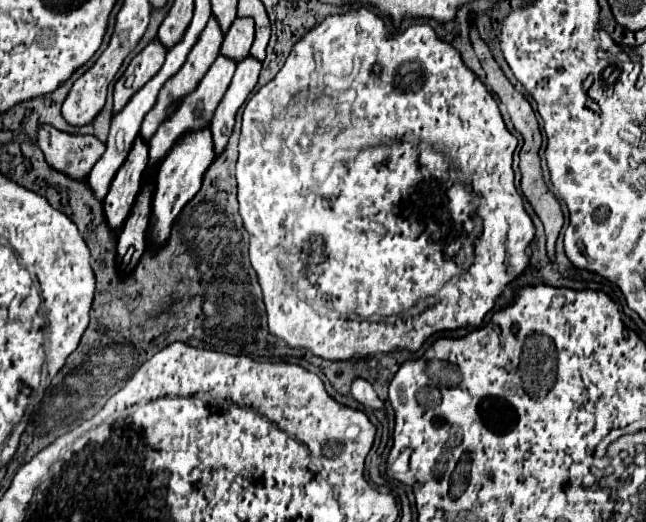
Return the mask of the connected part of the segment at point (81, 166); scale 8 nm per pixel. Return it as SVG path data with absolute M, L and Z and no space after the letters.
M42 126L42 130L38 130L38 146L50 166L76 180L84 180L106 150L94 136L66 134L54 130L54 126Z

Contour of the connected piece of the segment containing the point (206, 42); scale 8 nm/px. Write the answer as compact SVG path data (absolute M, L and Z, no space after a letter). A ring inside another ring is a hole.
M210 18L208 24L206 24L206 28L202 30L202 34L198 36L198 42L196 42L194 48L190 50L186 62L182 64L182 68L178 70L178 74L174 74L174 78L170 78L170 82L166 82L166 86L162 86L162 90L160 90L160 94L158 94L158 102L154 104L154 110L150 110L150 114L146 114L146 118L144 118L144 122L142 122L142 130L140 130L142 138L150 140L150 136L152 136L154 130L158 128L158 124L176 108L178 100L196 88L198 80L202 80L202 74L206 74L206 70L212 66L214 58L218 58L220 46L222 46L222 38L224 38L224 34L218 30L218 22L214 22L214 18Z

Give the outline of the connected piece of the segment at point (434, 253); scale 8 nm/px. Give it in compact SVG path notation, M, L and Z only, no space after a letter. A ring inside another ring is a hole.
M360 8L360 10L350 10L350 12L346 12L346 14L334 14L334 16L330 16L330 18L326 18L326 20L324 20L324 22L322 22L322 24L318 24L318 26L316 26L316 28L314 28L314 30L310 30L310 32L308 32L308 34L306 34L306 36L304 36L304 38L302 38L302 40L300 40L300 42L298 42L298 44L296 44L296 46L294 46L294 48L292 48L292 52L290 52L290 56L288 56L288 60L286 60L286 64L284 64L284 66L282 66L282 68L280 68L280 72L278 72L278 74L276 74L276 76L274 76L274 78L272 78L272 80L270 80L270 82L268 82L268 84L266 84L266 86L262 86L262 88L260 88L260 90L258 90L258 92L256 92L256 94L254 94L254 96L252 96L252 100L250 100L250 102L248 102L248 104L246 104L246 108L244 108L244 116L242 116L242 132L240 132L240 158L238 158L238 164L236 164L236 180L238 180L238 202L240 202L240 216L242 216L242 222L244 222L244 226L246 226L246 230L248 230L248 232L250 232L250 262L252 262L252 266L254 266L254 270L256 270L256 274L258 274L258 280L260 280L260 286L262 286L262 292L264 292L264 304L266 304L266 312L268 312L268 330L270 330L270 332L272 332L272 334L274 334L274 336L276 336L276 338L280 338L280 340L284 340L284 342L286 342L286 344L288 344L288 346L292 346L292 348L306 348L306 350L308 350L308 352L312 352L312 354L314 354L314 356L320 356L320 358L330 358L330 360L352 360L352 358L358 358L358 356L364 356L364 358L370 358L370 356L372 356L372 354L378 354L378 352L392 352L392 350L396 350L396 348L408 348L408 350L418 350L418 348L420 348L420 346L422 346L422 342L424 342L424 340L426 340L426 338L428 338L428 336L430 336L430 334L434 334L434 332L440 332L440 330L454 330L454 328L460 328L460 326L480 326L480 322L482 322L482 318L484 318L484 316L486 316L486 312L488 312L488 310L492 310L492 306L494 306L494 302L496 302L496 298L498 298L498 296L500 296L500 294L502 294L502 292L504 292L504 288L506 288L506 284L510 284L510 282L512 282L512 280L514 280L514 278L516 278L516 276L518 276L518 274L520 274L520 272L522 272L522 270L524 270L524 268L526 268L526 264L528 264L528 254L526 254L526 248L528 248L528 244L530 244L530 242L532 242L532 238L534 238L534 224L532 224L532 220L530 220L530 216L528 216L528 214L526 214L526 210L524 210L524 202L522 202L522 196L520 196L520 194L518 194L518 190L516 190L516 188L514 188L514 170L512 170L512 152L514 152L514 148L516 148L516 144L518 144L518 140L516 140L516 138L514 138L514 136L512 136L512 134L510 134L510 132L508 132L508 130L506 130L506 126L504 126L504 120L502 120L502 116L500 116L500 110L498 110L498 104L496 104L496 100L494 100L494 98L492 98L492 94L490 94L490 92L488 92L488 90L486 90L486 86L484 86L484 84L482 84L482 82L480 82L480 80L478 80L478 76L476 76L476 74L474 74L474 72L472 72L472 70L468 70L468 68L466 68L466 66L464 66L464 62L462 62L462 58L460 58L460 54L458 54L458 50L454 50L454 48L452 48L452 46L450 46L450 44L446 44L446 42L442 42L442 40L438 40L438 38L436 38L436 34L434 34L434 30L432 30L432 28L430 28L430 26L428 26L428 24L414 24L414 26L410 26L410 28L408 28L408 30L400 30L400 32L396 32L396 34L392 34L392 36L390 36L390 34L388 34L388 36L384 36L384 24L382 24L382 18L378 18L378 16L376 16L376 14L374 14L374 12L370 12L370 10L366 10L366 8ZM406 136L412 136L412 138L414 138L414 140L418 140L418 142L402 142L402 146L398 146L398 150L390 150L390 146L382 146L382 142L400 142L400 140L406 140ZM444 158L448 158L448 160L454 160L454 162L456 162L456 164L458 164L458 170L460 170L460 172L462 172L462 174L464 174L464 178L466 178L466 184L468 184L468 186L470 186L470 190L472 190L472 192L474 192L474 194L476 194L476 196L478 196L478 210L476 210L476 216L478 216L478 218L480 218L480 220L482 220L482 232L480 232L480 234L478 234L478 238L476 238L476 240L474 240L474 262L472 262L472 268L468 268L468 270L464 270L464 272L462 272L462 268L458 268L458 264L454 264L454 256L452 256L452 254L450 254L450 248L456 248L456 246L458 246L458 244L460 244L460 236L462 236L462 234L464 234L464 230L466 230L466 232L470 232L470 230L472 230L472 226L474 226L474 218L472 218L472 214L470 214L470 204L472 204L472 194L470 194L470 190L468 190L468 188L466 188L466 186L464 186L464 184L462 184L462 182L460 182L460 174L458 174L458 170L456 170L456 168L454 168L454 166L452 166L452 164L448 164L448 162L446 162L446 160L444 160ZM442 286L444 286L444 296L440 296L440 298L438 298L438 300L436 300L436 304L434 304L434 306L430 306L430 308L426 308L426 310L424 310L424 312L420 312L420 314L416 314L416 316L398 316L398 318L382 318L382 320L374 320L374 322L370 322L370 320L358 320L358 318L356 318L356 320L354 320L354 318L348 318L348 316L352 316L352 314L356 314L356 316L360 316L360 318L370 318L370 316L390 316L390 314L402 314L402 312L404 312L404 310L408 310L408 308L410 308L410 306L414 306L414 304L416 304L416 302L418 302L418 300L420 300L420 298L426 298L426 296L436 296L436 294L438 294L438 292L440 292L440 290L442 290Z

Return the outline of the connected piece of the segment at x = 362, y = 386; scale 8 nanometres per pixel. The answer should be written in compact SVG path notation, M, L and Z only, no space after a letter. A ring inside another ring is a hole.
M354 378L354 382L352 382L352 396L364 406L370 406L370 408L380 408L382 406L382 402L376 396L372 384L366 384L366 380L362 380L362 378Z

